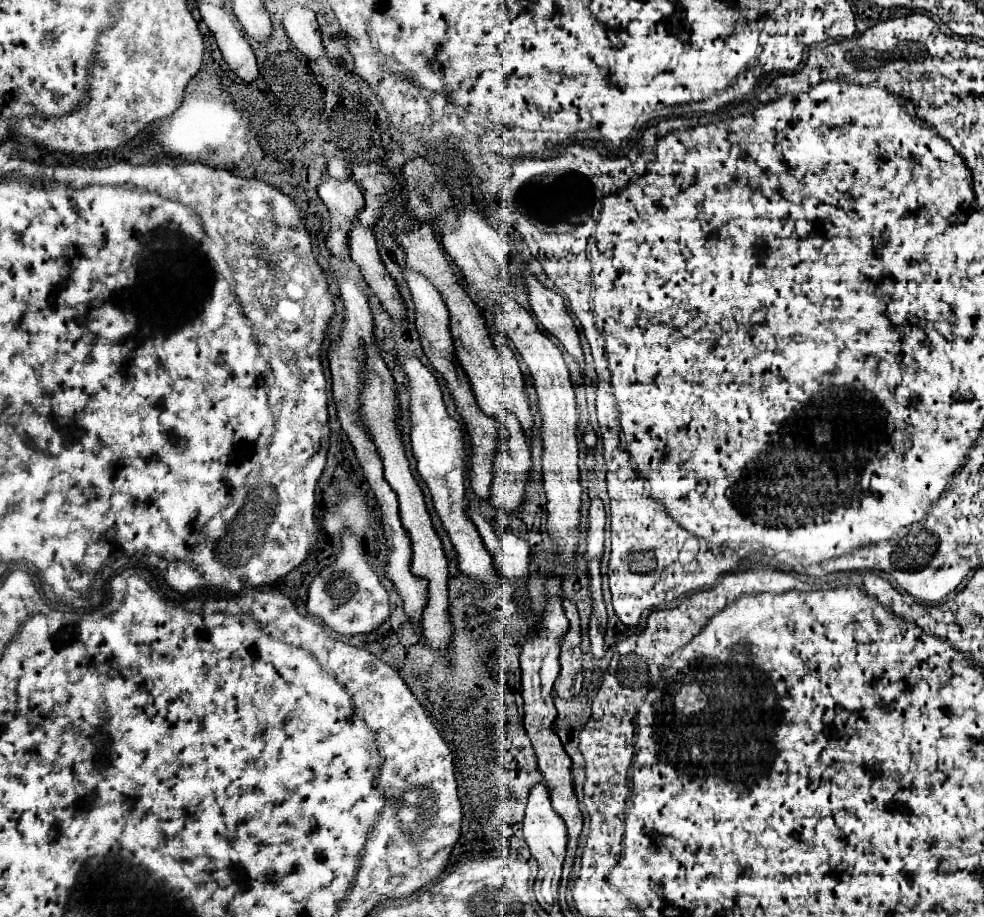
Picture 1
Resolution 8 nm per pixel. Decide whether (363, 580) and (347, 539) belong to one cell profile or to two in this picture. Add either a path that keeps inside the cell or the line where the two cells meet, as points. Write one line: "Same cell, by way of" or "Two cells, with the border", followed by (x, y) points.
Same cell, by way of (359, 560)

